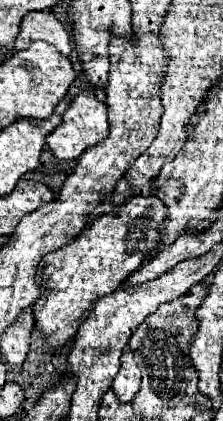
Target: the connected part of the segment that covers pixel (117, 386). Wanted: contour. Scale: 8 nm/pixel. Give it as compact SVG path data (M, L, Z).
M126 347L124 353L122 353L120 371L118 371L118 375L114 377L114 383L112 383L112 389L116 391L118 399L124 403L124 401L132 401L132 397L136 395L140 383L140 369L138 368L136 361L134 361L132 351Z

